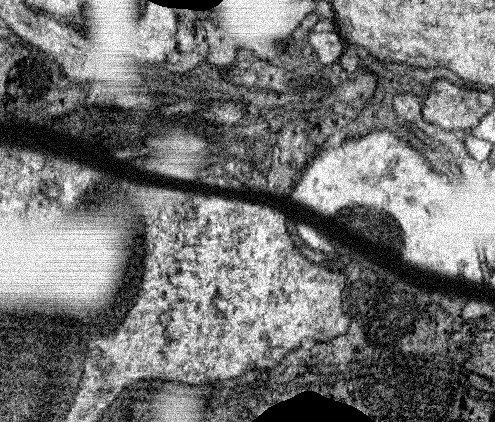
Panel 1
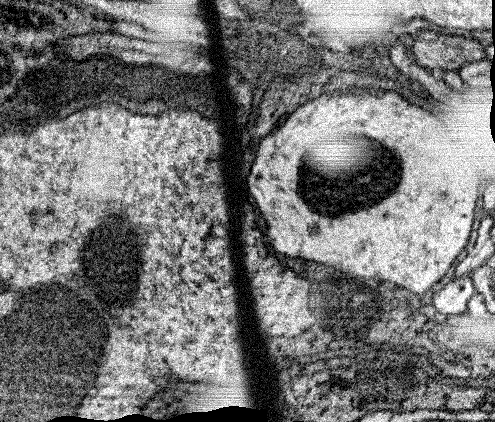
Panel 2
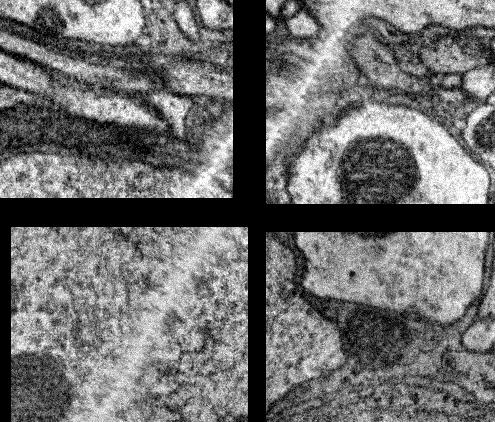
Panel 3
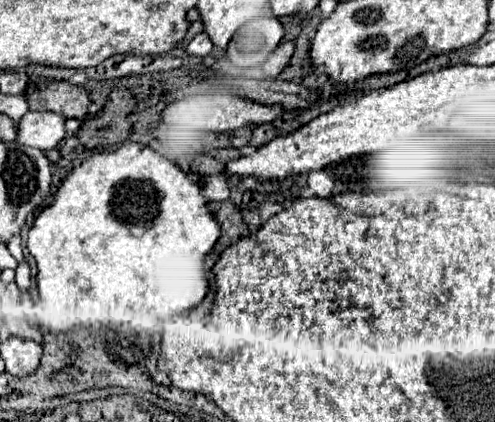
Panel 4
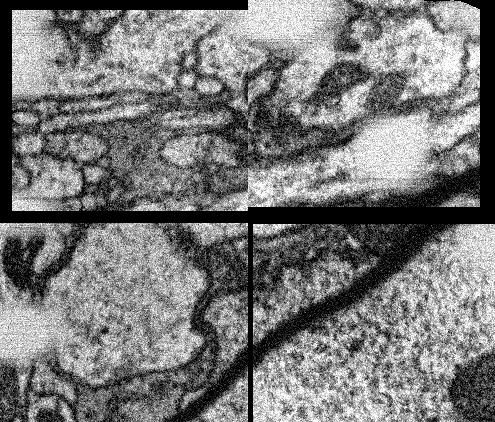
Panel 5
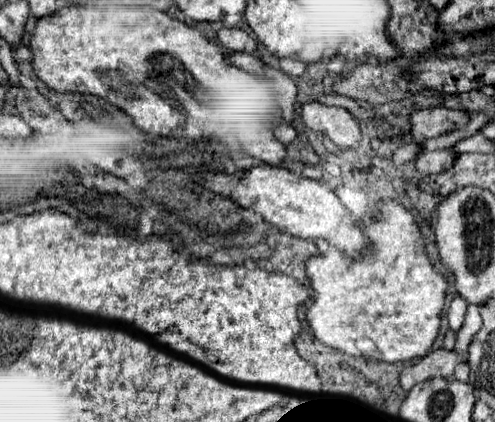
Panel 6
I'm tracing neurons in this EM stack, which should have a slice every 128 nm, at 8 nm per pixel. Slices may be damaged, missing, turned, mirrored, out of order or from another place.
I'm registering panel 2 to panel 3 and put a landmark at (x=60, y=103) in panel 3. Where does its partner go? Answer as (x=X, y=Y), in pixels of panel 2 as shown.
(x=129, y=68)

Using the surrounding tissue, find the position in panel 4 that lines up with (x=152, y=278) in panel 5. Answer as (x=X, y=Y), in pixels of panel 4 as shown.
(x=150, y=235)

